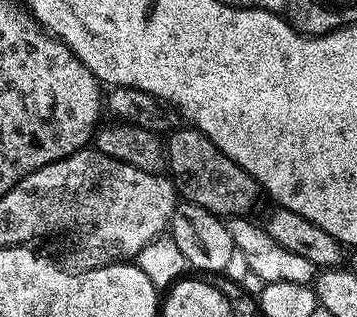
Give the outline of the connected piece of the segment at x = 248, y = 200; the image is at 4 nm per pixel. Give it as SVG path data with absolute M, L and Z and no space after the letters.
M176 128L165 138L165 166L175 183L178 197L220 216L243 216L261 198L261 187L245 168L221 152L200 130Z

